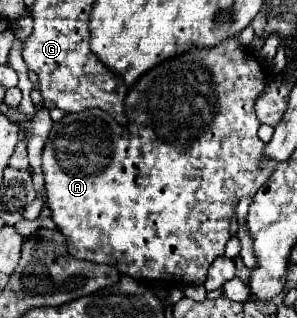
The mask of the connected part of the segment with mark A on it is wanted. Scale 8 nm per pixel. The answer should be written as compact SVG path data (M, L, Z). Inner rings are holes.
M236 38L224 40L224 44L210 48L210 50L198 50L192 48L184 56L176 56L172 60L162 62L160 66L152 68L148 74L144 74L128 92L126 96L126 118L128 124L118 126L108 114L102 110L84 110L78 114L66 114L62 120L54 122L46 146L42 150L42 172L46 180L46 196L48 196L48 208L50 218L54 220L56 228L66 236L68 252L74 258L96 262L96 264L114 264L122 274L132 276L134 280L170 280L176 284L202 284L206 280L206 272L210 264L224 254L224 246L230 238L230 218L236 200L242 196L254 196L262 184L268 182L268 176L274 172L276 164L268 164L268 160L262 158L264 142L258 140L258 118L254 112L254 102L264 92L268 82L268 70L258 64L258 60L248 60L248 52L238 44ZM264 162L264 168L260 170L258 164Z

